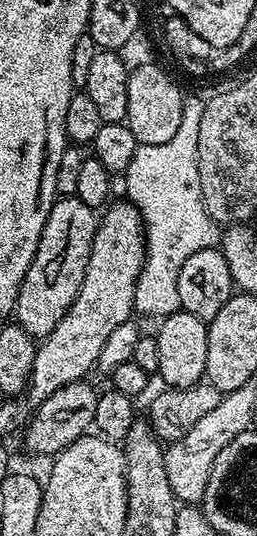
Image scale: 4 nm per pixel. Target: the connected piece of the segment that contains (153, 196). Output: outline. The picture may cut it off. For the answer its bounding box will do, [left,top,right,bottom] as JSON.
[123,98,219,317]

